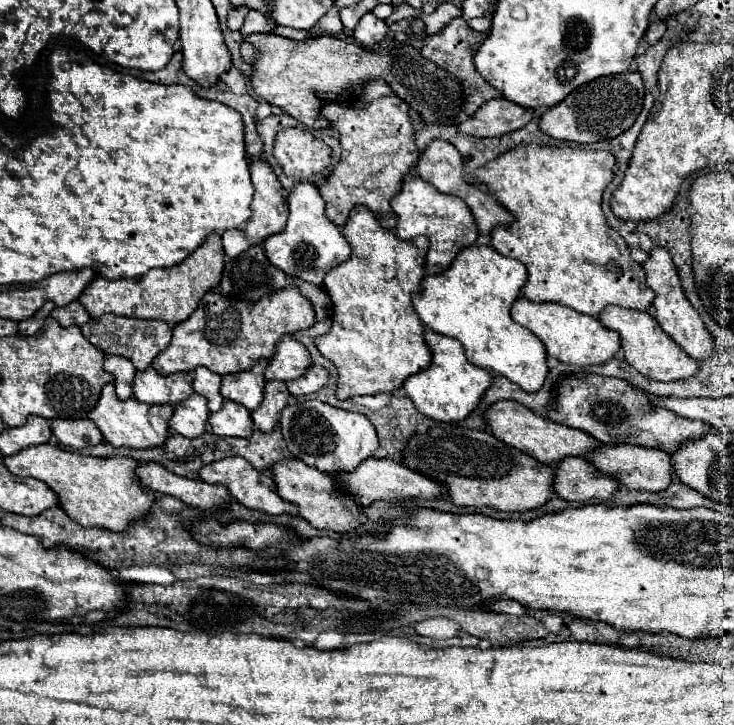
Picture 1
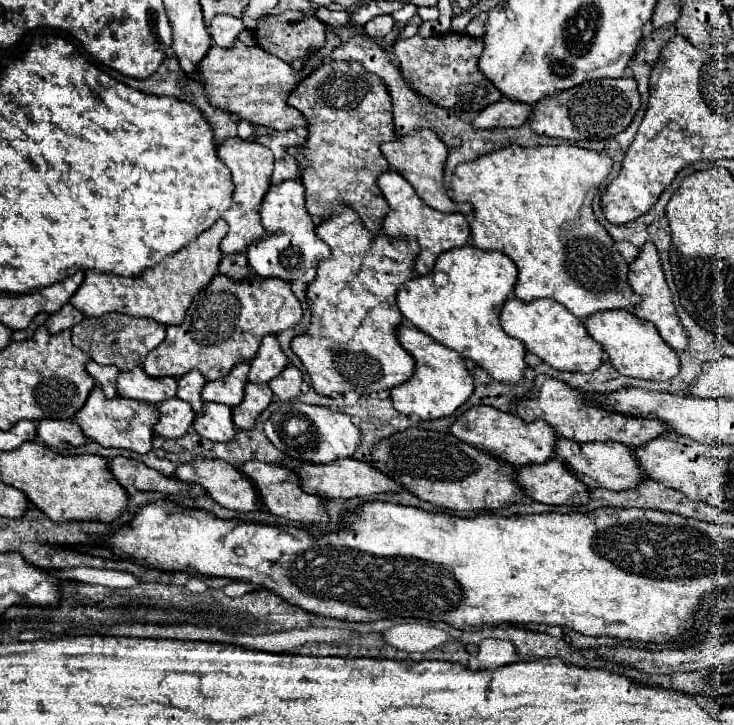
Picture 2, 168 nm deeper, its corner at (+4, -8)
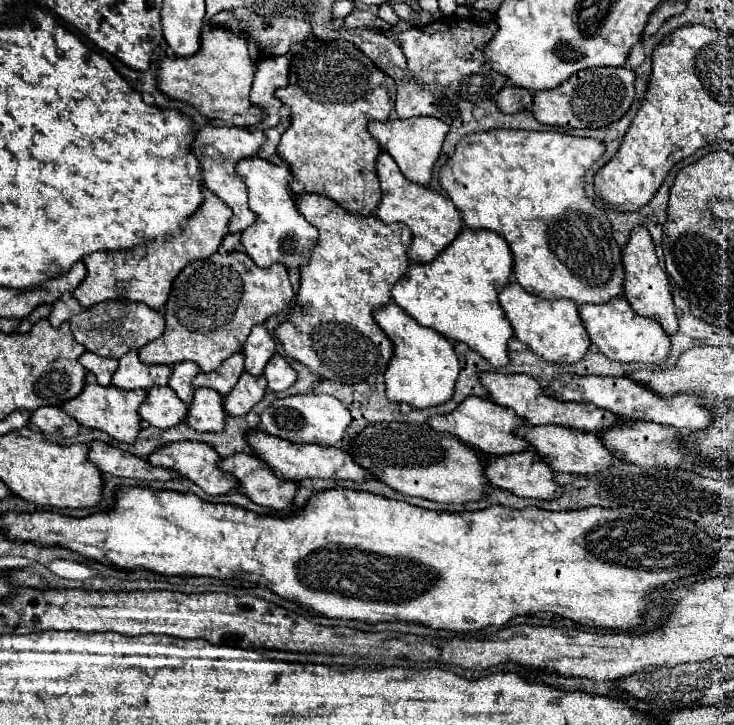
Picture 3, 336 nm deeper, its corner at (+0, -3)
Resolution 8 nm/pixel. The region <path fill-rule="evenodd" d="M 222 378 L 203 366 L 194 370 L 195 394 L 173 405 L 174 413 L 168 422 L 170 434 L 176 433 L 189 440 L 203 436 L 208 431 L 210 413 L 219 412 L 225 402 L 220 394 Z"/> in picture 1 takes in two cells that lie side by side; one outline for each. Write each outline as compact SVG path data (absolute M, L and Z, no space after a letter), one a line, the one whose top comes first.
M200 366L193 373L193 387L195 393L207 399L208 409L211 413L219 412L225 402L220 394L222 376L211 372L208 368Z
M192 394L184 402L173 405L173 410L173 416L168 422L170 434L176 433L189 440L203 436L208 431L211 412L207 399L201 394Z

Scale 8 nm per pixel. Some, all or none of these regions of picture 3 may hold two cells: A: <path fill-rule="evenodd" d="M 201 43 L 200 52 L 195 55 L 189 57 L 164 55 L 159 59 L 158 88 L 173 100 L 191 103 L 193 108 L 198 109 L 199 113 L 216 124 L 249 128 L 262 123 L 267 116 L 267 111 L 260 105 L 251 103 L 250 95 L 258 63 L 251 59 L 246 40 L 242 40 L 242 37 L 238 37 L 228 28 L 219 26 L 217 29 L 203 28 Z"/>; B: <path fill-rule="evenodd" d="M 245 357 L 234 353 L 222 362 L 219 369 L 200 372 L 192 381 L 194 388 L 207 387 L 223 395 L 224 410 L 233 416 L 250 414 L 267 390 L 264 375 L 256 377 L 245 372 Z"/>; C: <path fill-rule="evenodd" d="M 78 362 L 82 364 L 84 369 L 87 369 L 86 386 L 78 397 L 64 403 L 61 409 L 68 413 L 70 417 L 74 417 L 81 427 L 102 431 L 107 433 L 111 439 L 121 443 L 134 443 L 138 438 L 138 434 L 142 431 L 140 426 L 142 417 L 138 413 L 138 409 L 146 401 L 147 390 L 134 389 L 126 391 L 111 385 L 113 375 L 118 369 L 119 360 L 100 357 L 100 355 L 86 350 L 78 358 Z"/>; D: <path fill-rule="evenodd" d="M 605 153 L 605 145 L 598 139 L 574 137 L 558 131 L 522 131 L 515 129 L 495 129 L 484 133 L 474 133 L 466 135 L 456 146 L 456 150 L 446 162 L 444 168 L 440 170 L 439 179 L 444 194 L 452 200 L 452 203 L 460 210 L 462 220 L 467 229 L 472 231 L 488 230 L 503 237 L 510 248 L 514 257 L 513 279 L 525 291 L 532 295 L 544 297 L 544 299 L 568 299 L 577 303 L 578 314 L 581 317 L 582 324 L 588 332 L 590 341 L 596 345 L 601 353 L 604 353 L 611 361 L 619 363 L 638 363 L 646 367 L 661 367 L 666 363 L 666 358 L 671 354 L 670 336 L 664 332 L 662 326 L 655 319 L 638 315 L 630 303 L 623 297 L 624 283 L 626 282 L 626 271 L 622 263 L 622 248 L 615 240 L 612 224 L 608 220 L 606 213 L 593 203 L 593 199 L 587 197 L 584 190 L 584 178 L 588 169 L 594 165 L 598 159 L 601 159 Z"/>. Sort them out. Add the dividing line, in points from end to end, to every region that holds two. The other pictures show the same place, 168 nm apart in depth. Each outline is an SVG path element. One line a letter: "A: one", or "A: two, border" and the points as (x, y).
A: one
B: two, border (244, 372), (229, 392), (223, 396)
C: two, border (87, 372), (89, 371), (100, 384), (104, 386), (110, 385)
D: two, border (622, 296), (611, 298), (605, 302), (586, 302), (578, 306)

